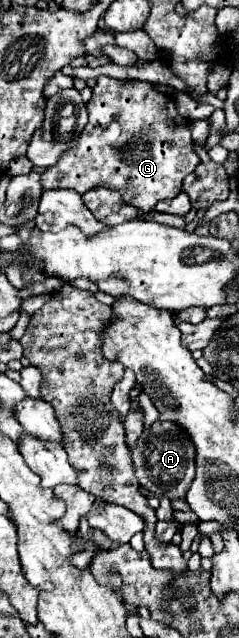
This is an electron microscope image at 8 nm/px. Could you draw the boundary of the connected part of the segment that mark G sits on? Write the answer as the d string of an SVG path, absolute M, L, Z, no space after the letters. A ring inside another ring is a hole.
M100 77L92 89L92 99L88 101L88 123L78 135L78 141L62 153L60 161L42 173L42 189L74 189L78 195L94 187L108 187L122 195L126 203L138 207L140 211L152 211L162 199L174 199L180 193L182 181L190 175L200 157L192 149L192 137L188 131L188 121L178 115L174 99L166 93L156 91L144 81L118 81L110 77Z

